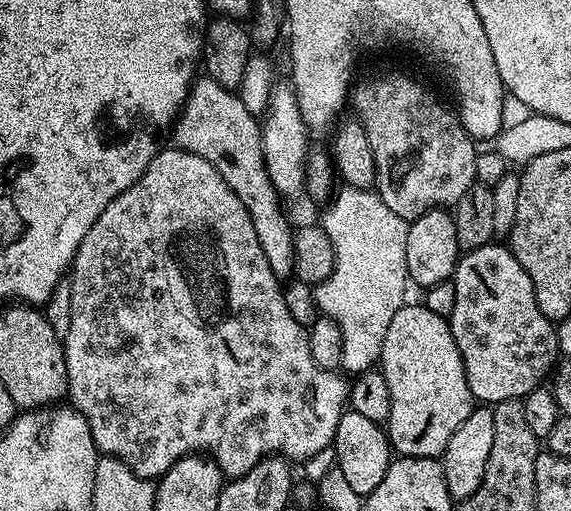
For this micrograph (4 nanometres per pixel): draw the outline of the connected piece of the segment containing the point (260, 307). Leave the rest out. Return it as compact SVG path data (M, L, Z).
M179 147L171 148L161 148L157 152L156 158L150 163L147 171L131 187L126 191L122 191L122 195L118 195L113 199L106 207L106 211L102 211L102 215L98 215L94 227L90 227L90 231L86 231L86 239L82 239L82 243L76 252L76 258L71 263L70 281L72 277L72 286L68 289L68 334L65 332L62 337L64 354L66 355L66 371L68 372L68 397L74 408L86 419L97 450L103 456L117 457L122 463L126 463L126 467L130 467L130 471L134 471L134 475L139 477L159 479L164 476L166 471L170 471L170 467L174 463L178 463L183 457L193 455L211 457L220 468L220 472L228 479L246 475L265 457L279 455L292 463L297 463L296 461L305 463L335 442L338 423L350 405L349 378L331 369L318 367L318 363L314 363L314 359L310 355L308 329L294 323L294 315L290 315L290 311L286 311L286 299L284 298L281 278L276 277L274 271L270 271L270 263L266 263L266 255L262 255L262 243L258 243L258 235L254 235L254 223L250 223L250 215L246 211L246 207L238 199L238 195L234 195L234 191L230 191L230 187L226 187L222 175L218 175L218 171L214 171L214 167L210 167L210 163L206 163L206 159L202 159L193 153L187 153L185 149Z

